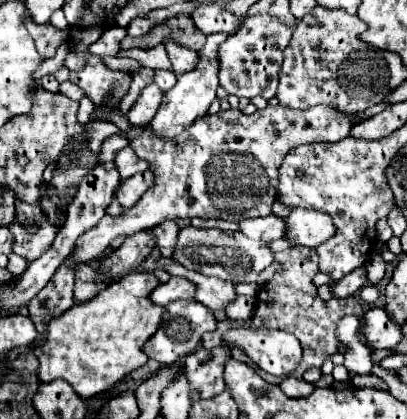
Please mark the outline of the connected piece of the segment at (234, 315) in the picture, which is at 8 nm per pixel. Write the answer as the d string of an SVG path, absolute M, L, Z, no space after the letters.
M238 295L236 301L226 309L226 315L230 321L248 321L256 309L254 297L242 297Z

